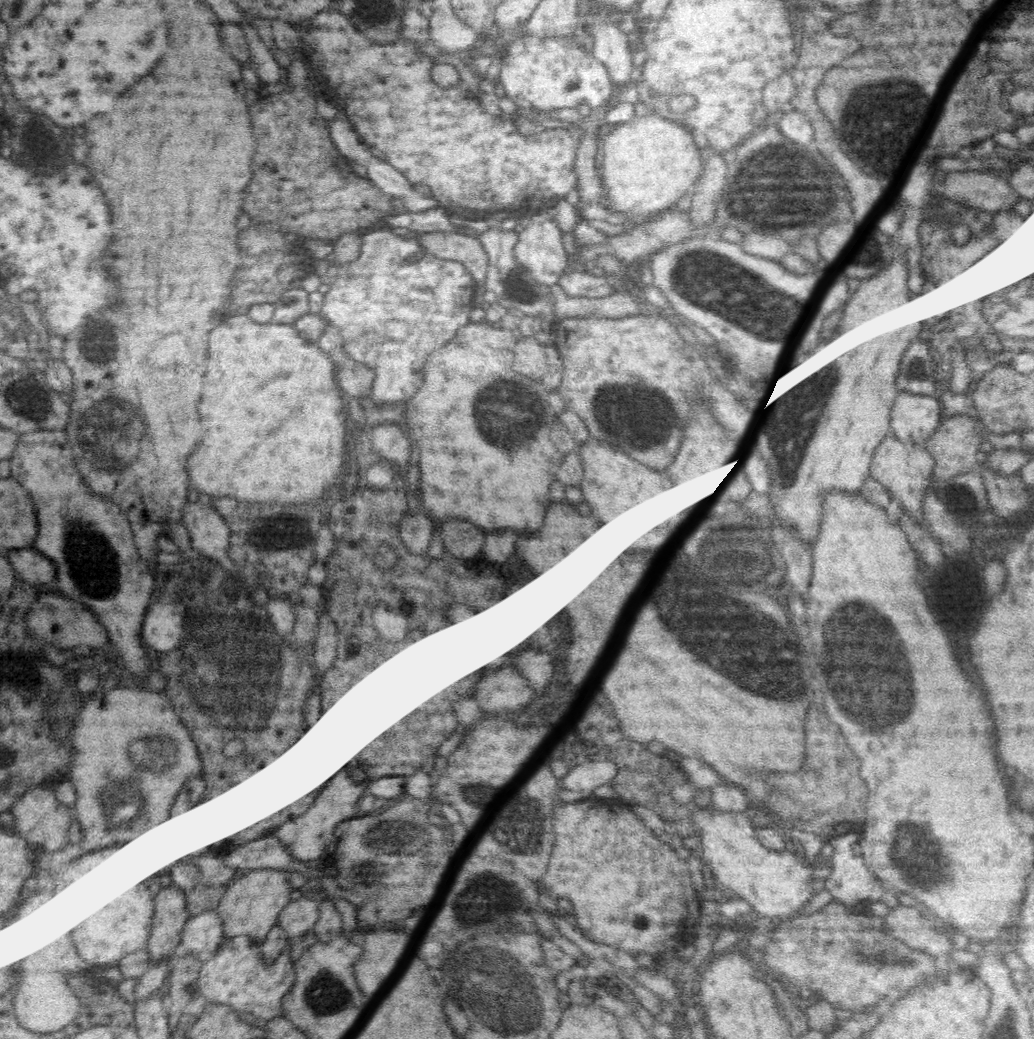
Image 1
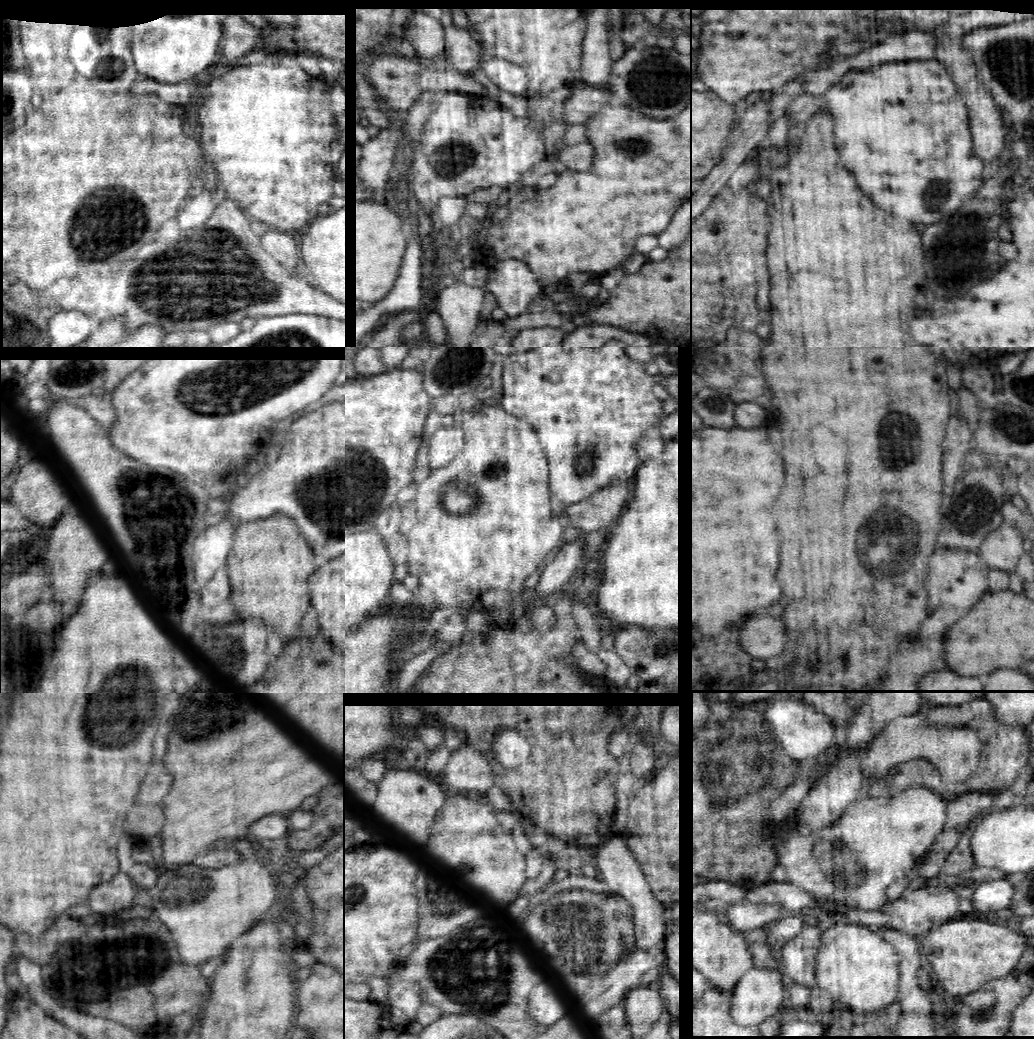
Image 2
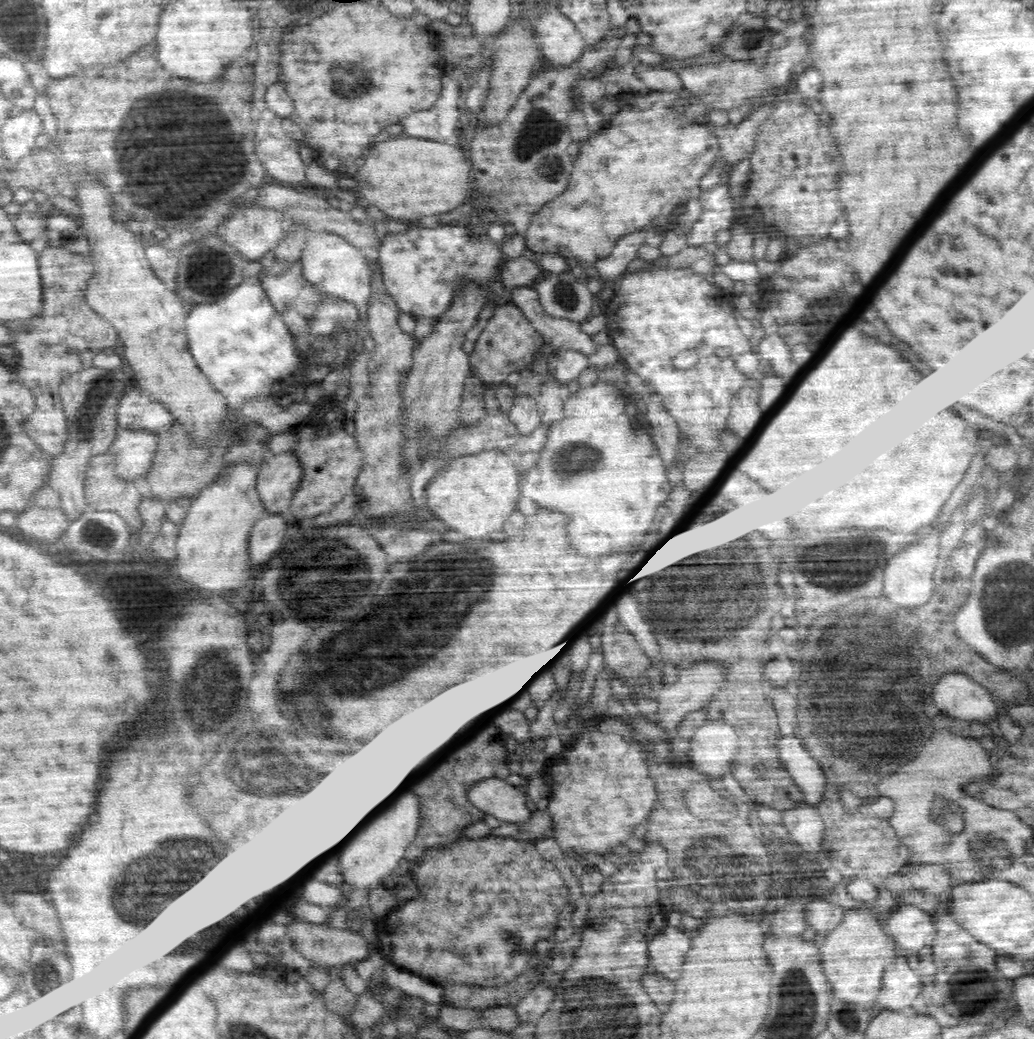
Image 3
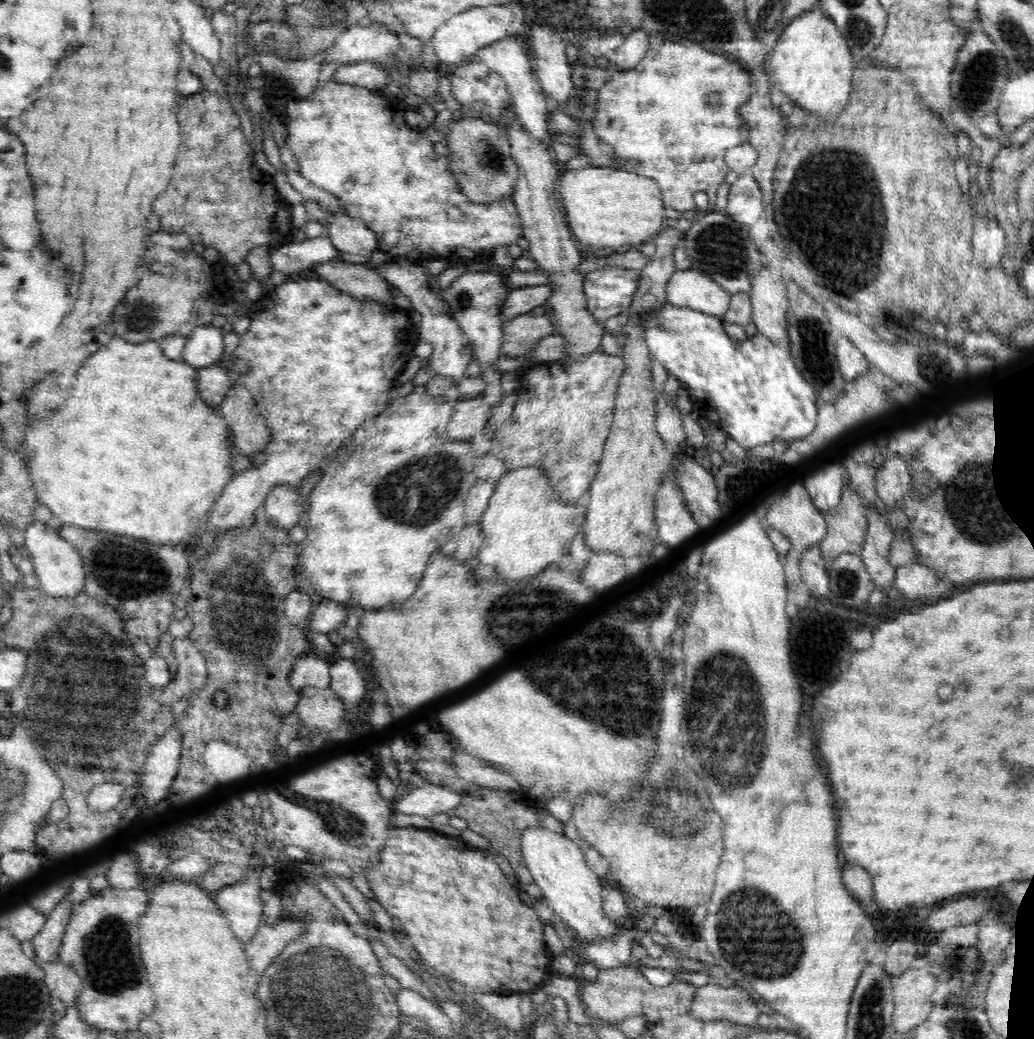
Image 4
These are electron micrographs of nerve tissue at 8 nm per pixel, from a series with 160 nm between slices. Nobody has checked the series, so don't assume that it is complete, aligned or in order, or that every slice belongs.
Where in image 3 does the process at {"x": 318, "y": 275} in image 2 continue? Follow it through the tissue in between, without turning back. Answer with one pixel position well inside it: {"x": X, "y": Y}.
{"x": 408, "y": 179}

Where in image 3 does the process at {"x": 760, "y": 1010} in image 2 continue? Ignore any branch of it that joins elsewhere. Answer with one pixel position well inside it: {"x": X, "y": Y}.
{"x": 909, "y": 925}

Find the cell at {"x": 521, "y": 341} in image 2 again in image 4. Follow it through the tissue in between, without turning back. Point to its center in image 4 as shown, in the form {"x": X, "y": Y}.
{"x": 361, "y": 280}

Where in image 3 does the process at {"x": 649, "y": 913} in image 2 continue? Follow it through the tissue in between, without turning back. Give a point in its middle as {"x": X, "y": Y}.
{"x": 805, "y": 825}

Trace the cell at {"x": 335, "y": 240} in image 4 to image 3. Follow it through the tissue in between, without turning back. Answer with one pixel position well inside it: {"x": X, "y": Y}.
{"x": 614, "y": 267}

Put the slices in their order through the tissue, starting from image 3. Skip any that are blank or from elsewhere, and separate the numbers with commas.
3, 4, 1, 2

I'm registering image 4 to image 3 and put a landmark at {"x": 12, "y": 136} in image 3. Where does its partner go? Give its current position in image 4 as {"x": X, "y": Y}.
{"x": 991, "y": 223}

